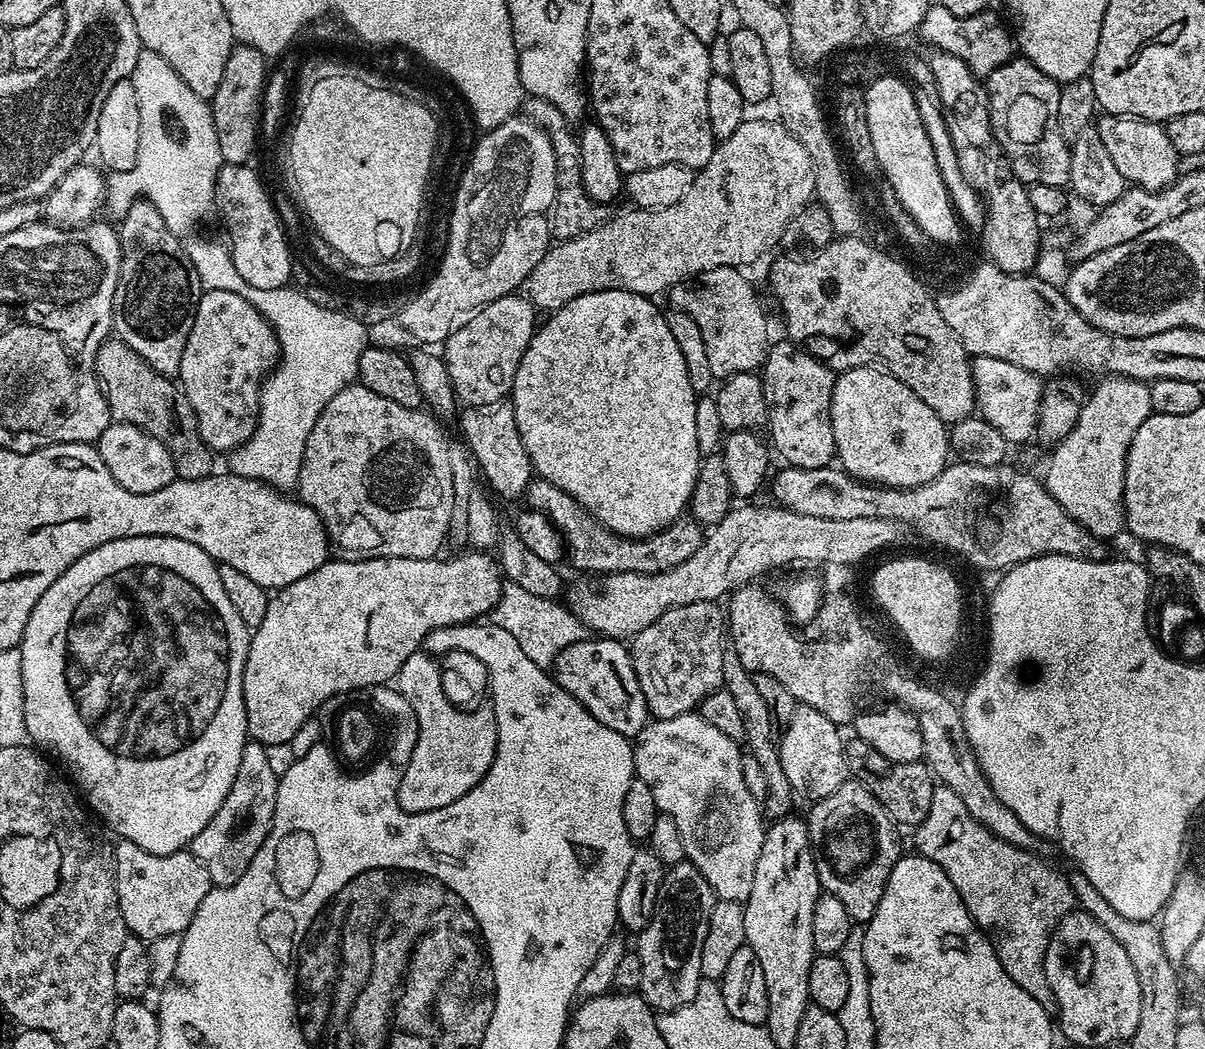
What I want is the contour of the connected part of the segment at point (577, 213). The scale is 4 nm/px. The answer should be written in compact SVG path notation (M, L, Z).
M537 96L525 99L522 105L522 115L526 120L537 121L540 127L547 132L550 142L554 146L558 210L553 211L550 216L551 235L556 238L571 238L594 230L609 219L610 208L607 204L594 202L594 198L590 198L590 194L586 194L586 186L582 182L582 170L580 169L580 141L574 132L568 129L571 128L569 121L564 119L564 115L558 109L550 106L550 102Z

